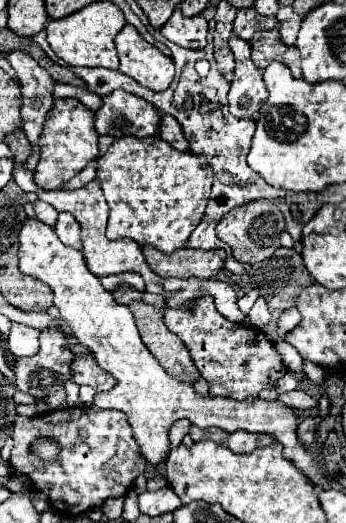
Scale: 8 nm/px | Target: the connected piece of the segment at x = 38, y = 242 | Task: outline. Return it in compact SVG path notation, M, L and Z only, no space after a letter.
M30 218L22 224L18 240L20 270L46 282L52 288L54 306L60 310L60 318L68 324L74 338L80 344L88 346L96 364L116 378L116 386L108 392L98 392L94 396L94 404L100 408L120 410L128 416L140 452L150 464L156 466L162 458L168 456L168 430L176 420L186 419L198 428L218 427L230 434L236 430L272 434L284 446L286 458L290 458L302 472L306 472L312 484L330 488L328 478L324 476L316 458L302 444L298 444L298 414L292 408L288 408L280 400L266 402L256 398L252 402L236 402L220 396L198 396L192 386L166 376L158 360L140 340L132 312L126 306L114 302L112 294L104 290L100 280L86 268L80 250L64 246L54 228L36 218Z

